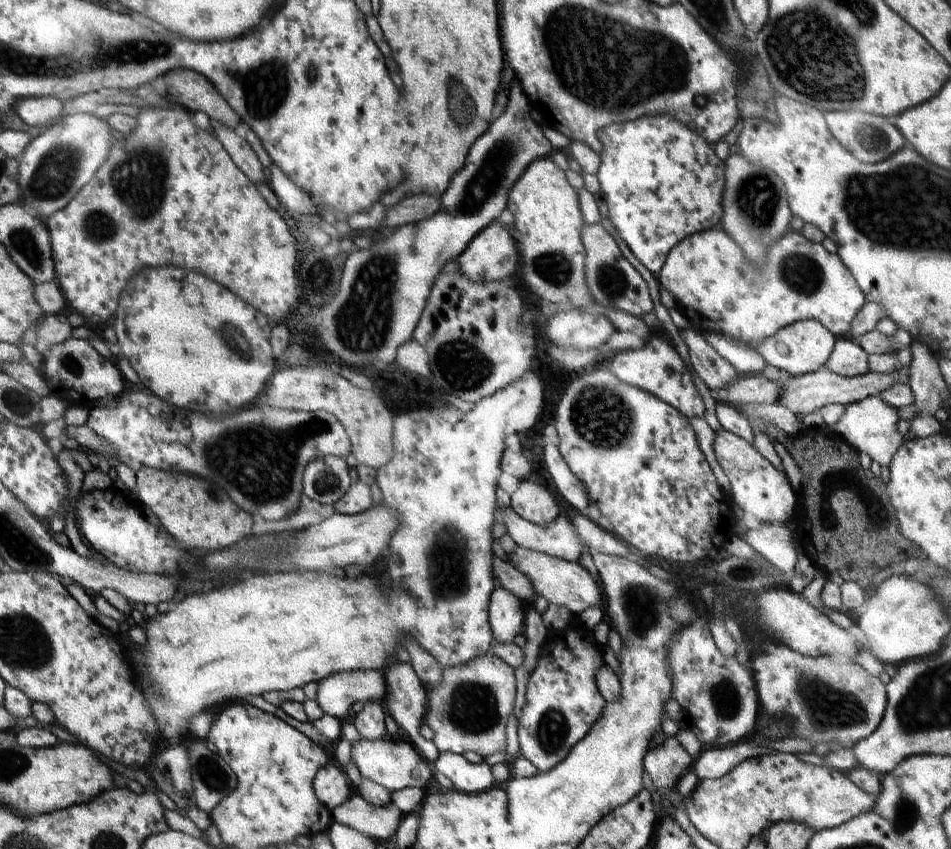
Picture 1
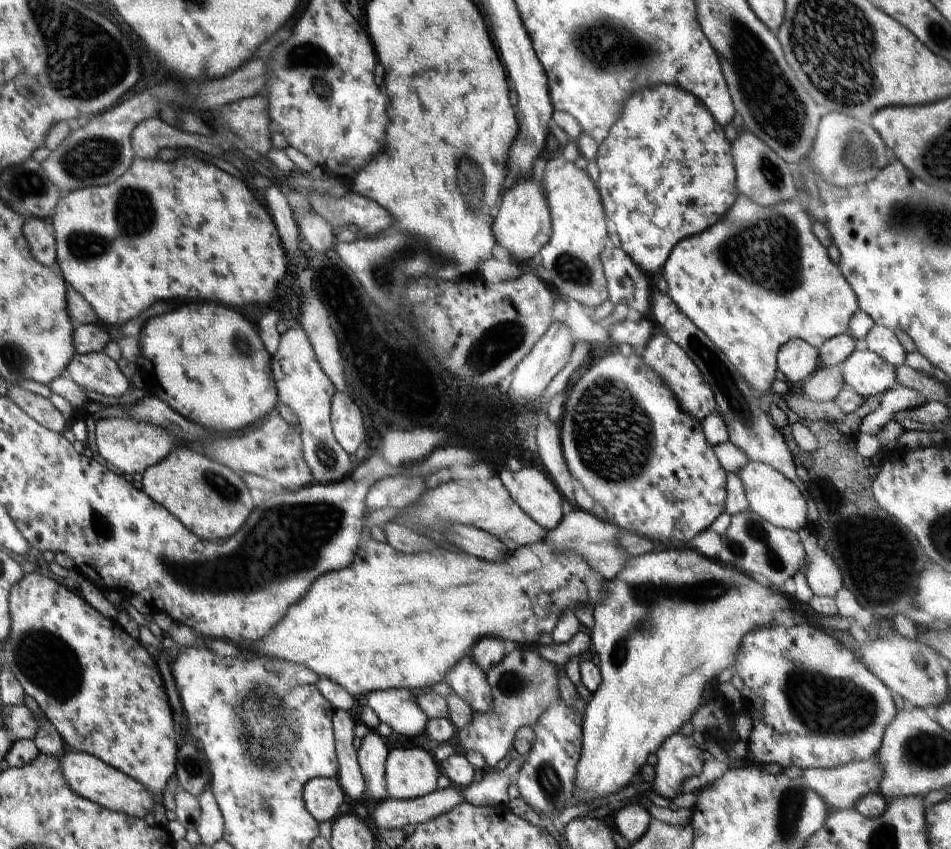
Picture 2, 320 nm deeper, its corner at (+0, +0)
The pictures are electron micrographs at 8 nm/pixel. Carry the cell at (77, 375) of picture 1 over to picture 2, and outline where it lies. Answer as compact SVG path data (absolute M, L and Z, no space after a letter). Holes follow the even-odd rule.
M104 352L76 353L65 370L66 375L83 389L104 396L121 397L135 384L122 374L117 362Z

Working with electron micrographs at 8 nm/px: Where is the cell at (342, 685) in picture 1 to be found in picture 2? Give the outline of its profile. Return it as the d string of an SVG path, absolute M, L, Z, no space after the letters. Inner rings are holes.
M386 689L385 691L366 693L366 704L376 713L380 722L386 722L396 734L406 736L406 738L420 738L425 734L426 725L430 719L421 710L416 702L416 697L410 690Z

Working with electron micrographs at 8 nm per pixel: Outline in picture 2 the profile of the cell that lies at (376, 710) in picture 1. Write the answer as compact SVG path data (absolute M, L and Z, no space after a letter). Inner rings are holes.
M370 731L357 750L358 764L370 800L382 802L389 798L385 781L385 762L390 747L378 732Z

